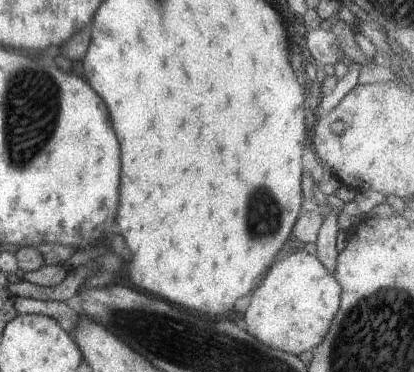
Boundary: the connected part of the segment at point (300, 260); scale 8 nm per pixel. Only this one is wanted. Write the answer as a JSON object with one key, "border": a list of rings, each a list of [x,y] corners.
{"border":[[[303,252],[288,255],[271,265],[264,273],[260,285],[252,291],[250,305],[243,313],[246,331],[271,348],[300,355],[303,351],[314,349],[328,333],[341,302],[342,286],[317,256]]]}

